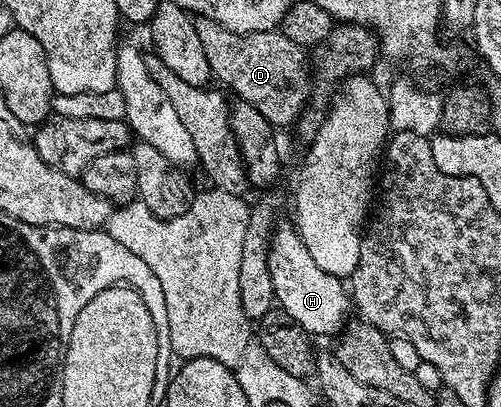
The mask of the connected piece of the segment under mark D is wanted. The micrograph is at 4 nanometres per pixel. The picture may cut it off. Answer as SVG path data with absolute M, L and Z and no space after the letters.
M206 17L196 18L195 31L207 54L210 74L216 80L218 77L226 90L234 89L241 96L238 98L255 107L269 125L296 126L311 96L311 65L306 50L299 43L291 43L291 39L277 29L262 33L227 31L227 27Z

